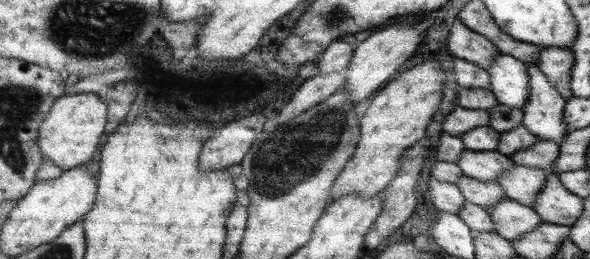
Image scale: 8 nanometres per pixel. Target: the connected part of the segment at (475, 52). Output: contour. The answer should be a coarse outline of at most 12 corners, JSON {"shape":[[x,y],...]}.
{"shape":[[459,20],[445,44],[457,59],[489,69],[500,54]]}

